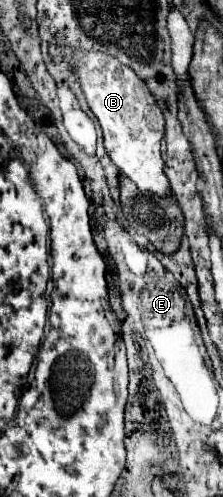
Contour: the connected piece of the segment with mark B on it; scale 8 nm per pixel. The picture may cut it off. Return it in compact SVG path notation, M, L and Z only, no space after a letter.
M74 51L74 63L88 107L92 109L104 131L104 147L110 159L128 179L136 183L140 191L150 191L156 197L170 197L170 181L164 175L164 161L160 157L164 119L146 83L142 83L142 79L138 79L134 71L118 63L118 59L108 55Z

